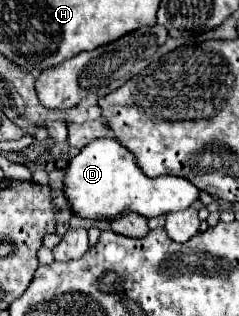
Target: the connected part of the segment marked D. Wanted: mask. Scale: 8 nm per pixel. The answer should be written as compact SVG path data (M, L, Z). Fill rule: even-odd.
M97 138L71 158L65 176L65 196L73 210L83 218L113 220L125 212L137 212L145 218L153 218L189 208L195 200L199 200L199 188L191 180L173 174L149 178L137 166L135 156L125 150L117 138Z

